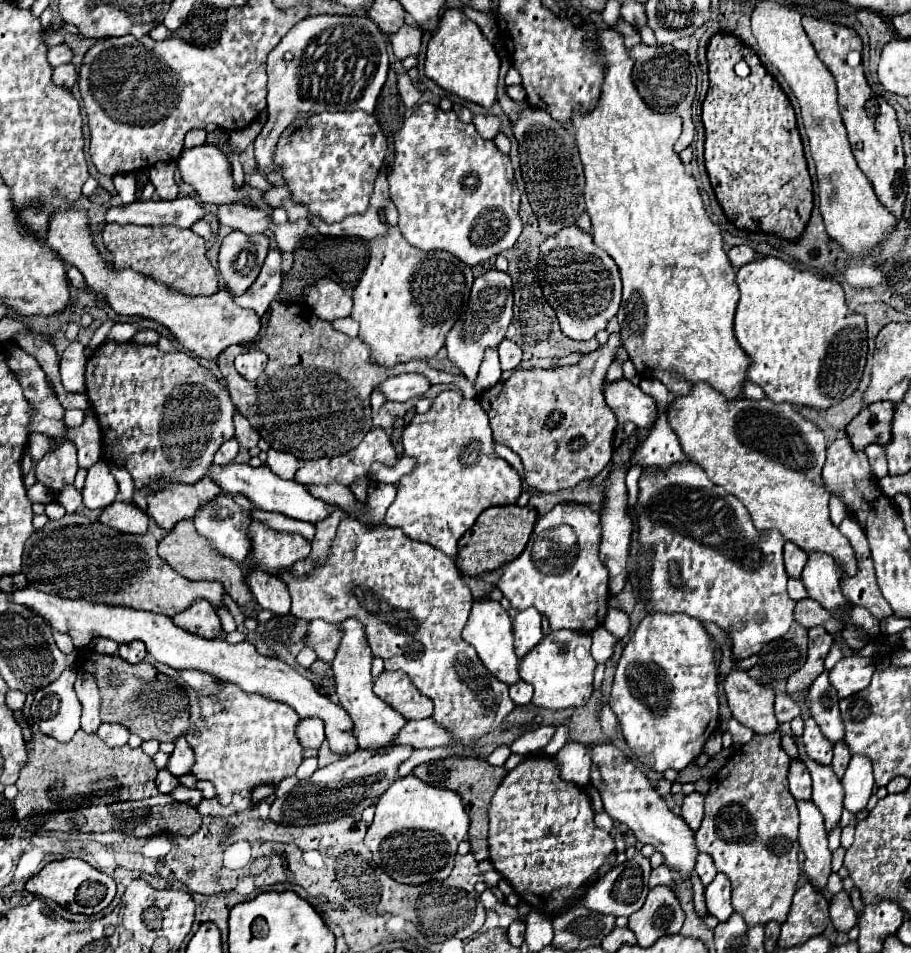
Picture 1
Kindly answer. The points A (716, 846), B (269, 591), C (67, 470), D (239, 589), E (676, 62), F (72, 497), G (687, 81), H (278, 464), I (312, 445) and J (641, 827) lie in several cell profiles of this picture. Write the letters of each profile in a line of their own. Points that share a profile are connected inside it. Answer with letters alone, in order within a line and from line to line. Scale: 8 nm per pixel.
A
B
C
D
E G
F
H
I
J

